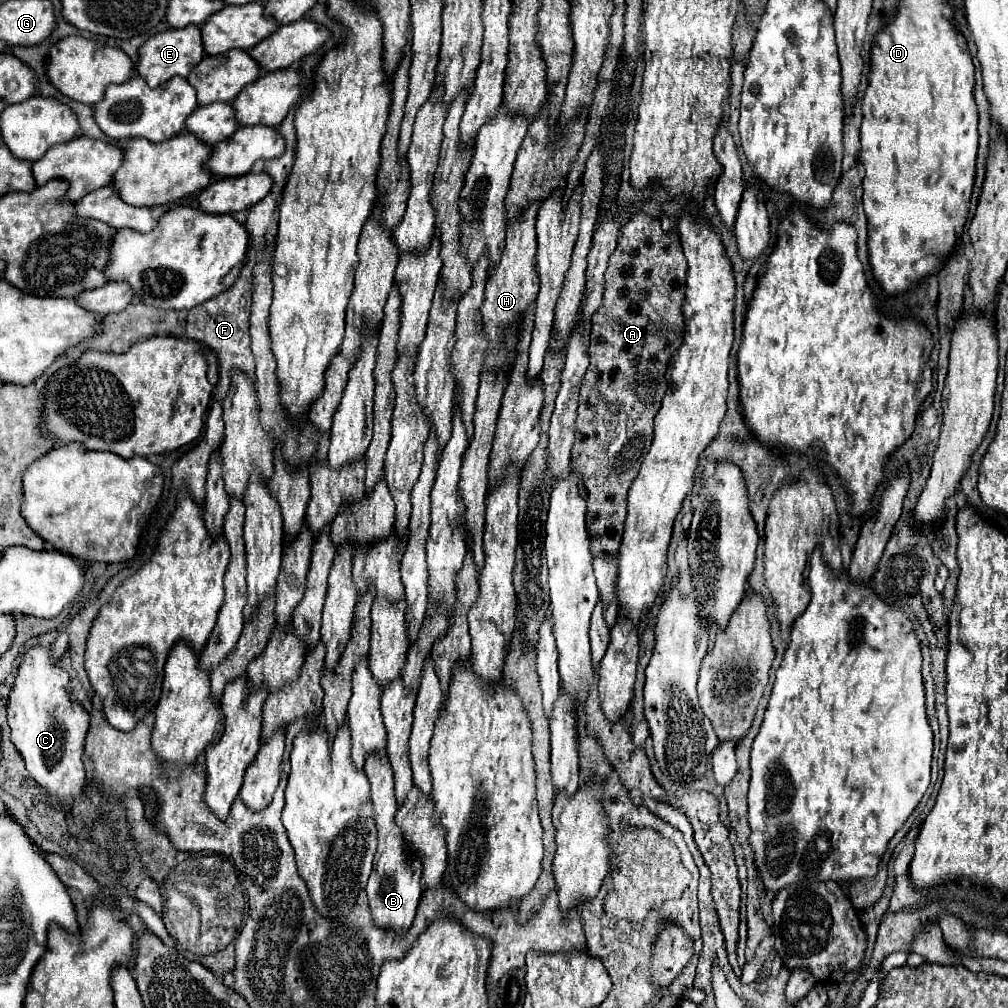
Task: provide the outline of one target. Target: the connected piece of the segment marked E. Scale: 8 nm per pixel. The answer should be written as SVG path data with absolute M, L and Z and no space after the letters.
M187 25L183 29L169 29L163 33L157 33L149 37L143 47L139 49L139 63L137 63L137 73L147 81L149 87L159 87L171 77L187 77L191 69L201 63L205 57L203 41L201 41L201 29L197 25Z

